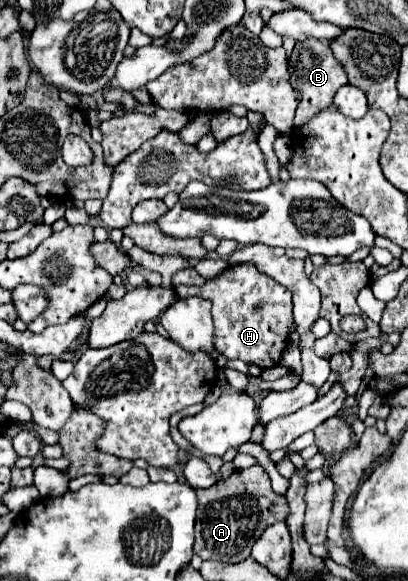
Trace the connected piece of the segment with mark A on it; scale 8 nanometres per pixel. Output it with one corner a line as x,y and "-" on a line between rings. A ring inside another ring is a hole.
258,463
248,469
236,469
226,481
218,481
210,489
196,489
198,497
198,515
196,515
196,543
194,553
200,555
204,561
224,561
224,563
240,563
242,559
250,557
252,545
264,533
264,529
272,523
284,521
290,513
288,501
284,495
278,495
270,487
270,477

